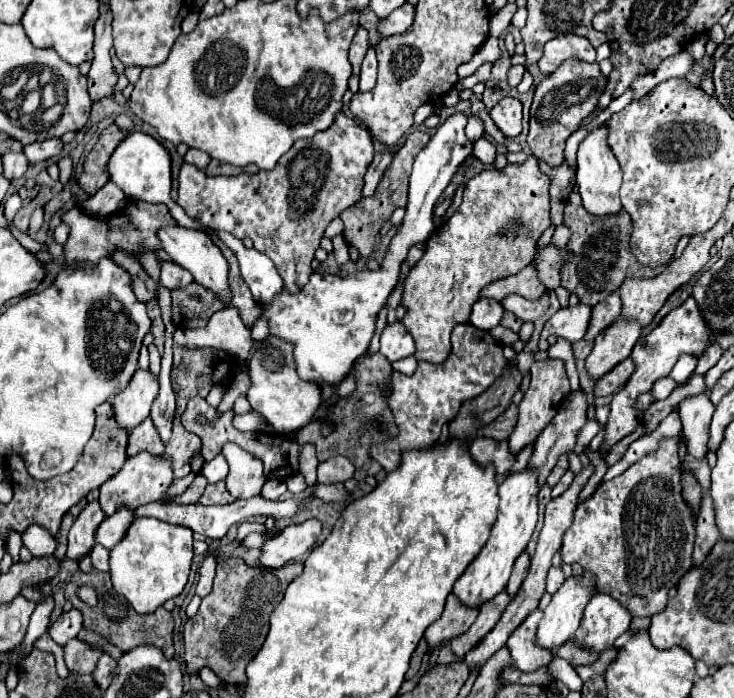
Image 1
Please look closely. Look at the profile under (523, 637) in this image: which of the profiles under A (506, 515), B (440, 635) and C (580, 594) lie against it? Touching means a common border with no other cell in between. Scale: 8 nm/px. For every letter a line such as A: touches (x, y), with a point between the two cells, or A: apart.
A: apart
B: apart
C: touches (535, 635)

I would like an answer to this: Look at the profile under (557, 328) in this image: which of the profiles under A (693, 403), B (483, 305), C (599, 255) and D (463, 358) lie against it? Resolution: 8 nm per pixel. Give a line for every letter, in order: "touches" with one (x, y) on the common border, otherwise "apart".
A: apart
B: apart
C: touches (585, 304)
D: apart

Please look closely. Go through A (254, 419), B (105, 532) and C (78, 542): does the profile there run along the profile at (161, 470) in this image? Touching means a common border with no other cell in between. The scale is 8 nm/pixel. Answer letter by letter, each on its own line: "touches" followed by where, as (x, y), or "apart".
A: apart
B: touches (119, 508)
C: touches (101, 508)

